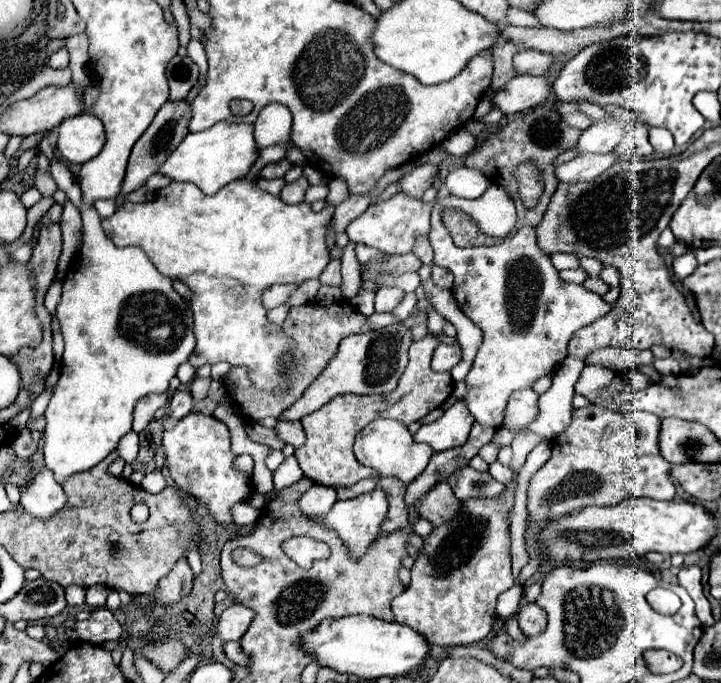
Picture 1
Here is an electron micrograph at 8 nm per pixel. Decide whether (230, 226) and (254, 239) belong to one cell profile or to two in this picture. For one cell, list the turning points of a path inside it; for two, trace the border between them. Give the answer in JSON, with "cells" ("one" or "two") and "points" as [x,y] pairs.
{"cells":"one","points":[[241,234]]}

